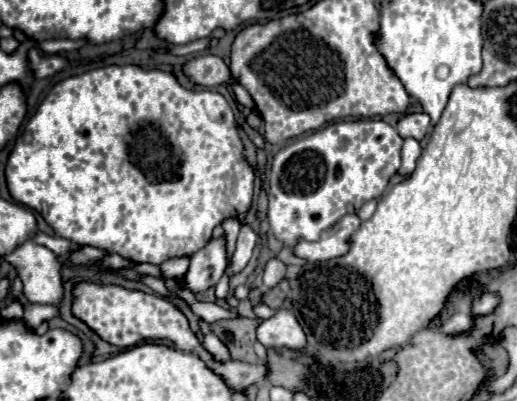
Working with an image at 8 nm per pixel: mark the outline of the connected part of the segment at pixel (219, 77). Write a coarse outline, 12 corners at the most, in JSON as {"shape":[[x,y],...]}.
{"shape":[[200,55],[184,65],[198,85],[230,81],[230,69],[218,55]]}

